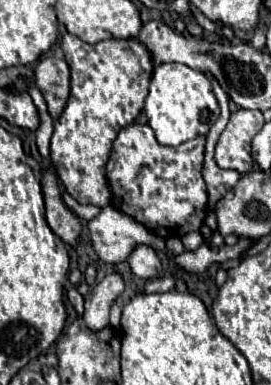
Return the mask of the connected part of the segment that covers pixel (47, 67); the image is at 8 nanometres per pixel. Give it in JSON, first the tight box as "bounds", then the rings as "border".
{"bounds":[34,57,70,119],"border":[[[44,57],[36,63],[34,67],[34,75],[36,75],[36,85],[42,91],[46,105],[48,105],[48,113],[52,115],[52,119],[58,119],[68,95],[70,95],[70,67],[64,59],[56,59],[56,57]]]}

